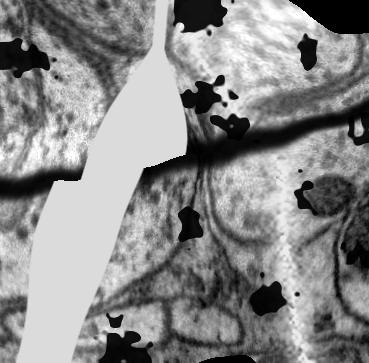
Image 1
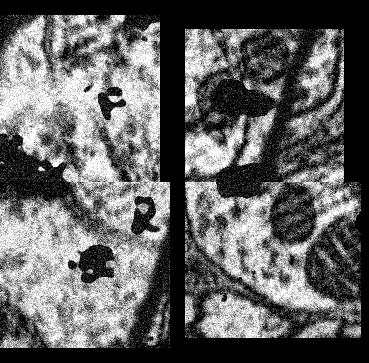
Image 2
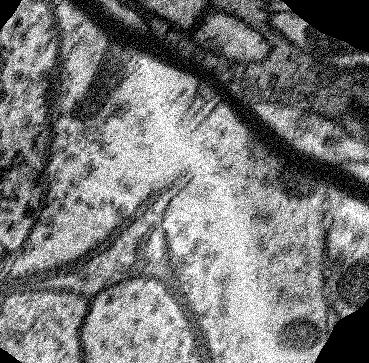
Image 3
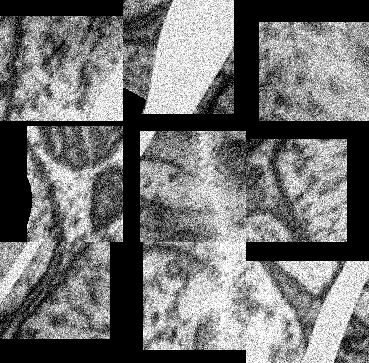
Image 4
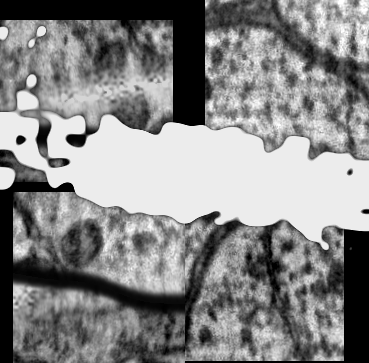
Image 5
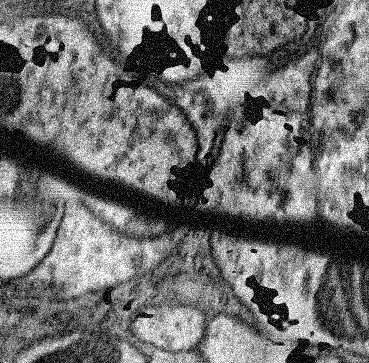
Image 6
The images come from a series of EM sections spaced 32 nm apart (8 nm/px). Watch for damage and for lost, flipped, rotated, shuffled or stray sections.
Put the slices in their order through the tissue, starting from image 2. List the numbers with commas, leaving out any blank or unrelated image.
2, 6, 4, 1, 3, 5

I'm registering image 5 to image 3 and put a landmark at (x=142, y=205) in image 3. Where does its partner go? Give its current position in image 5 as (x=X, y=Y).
(x=185, y=323)

